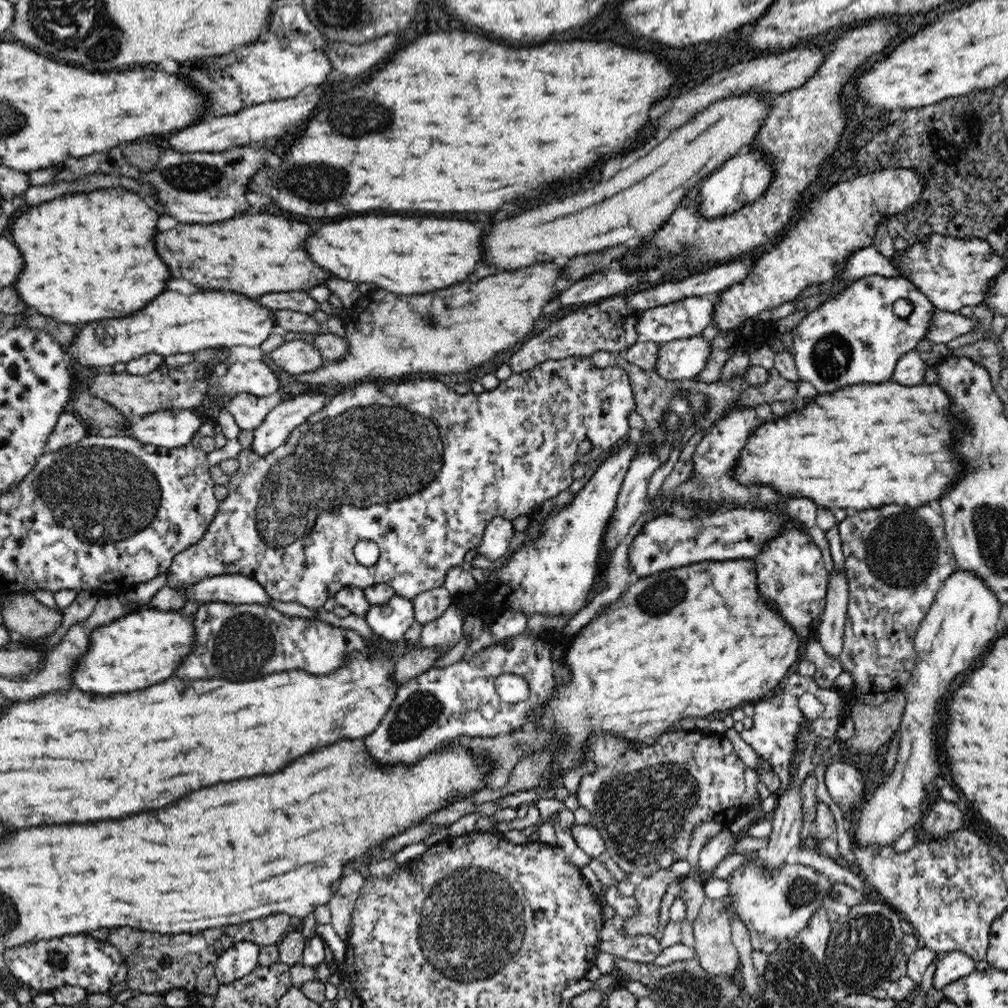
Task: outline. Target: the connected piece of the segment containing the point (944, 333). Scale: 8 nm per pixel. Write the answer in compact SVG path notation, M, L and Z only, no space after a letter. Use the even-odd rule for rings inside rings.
M939 311L934 314L934 322L927 338L932 343L944 343L945 345L965 334L970 334L980 327L980 322L975 316L964 317L960 313Z

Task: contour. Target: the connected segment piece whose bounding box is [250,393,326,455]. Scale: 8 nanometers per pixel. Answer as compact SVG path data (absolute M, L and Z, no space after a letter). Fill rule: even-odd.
M301 393L284 399L268 411L264 422L255 428L250 448L258 455L265 455L288 440L294 428L304 424L310 416L322 410L326 402L324 393Z

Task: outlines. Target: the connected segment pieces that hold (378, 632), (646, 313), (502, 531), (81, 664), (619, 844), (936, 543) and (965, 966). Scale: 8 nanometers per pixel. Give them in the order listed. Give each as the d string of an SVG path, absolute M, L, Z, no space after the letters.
M396 594L386 604L371 606L365 618L375 636L388 641L402 638L416 622L412 601Z
M693 296L642 311L642 316L640 316L637 325L638 341L664 344L672 340L700 335L705 328L708 328L709 324L713 324L712 318L714 318L714 308L716 308L714 302L714 296Z
M494 516L492 520L489 520L486 530L484 530L482 542L475 549L476 553L484 554L491 561L507 556L513 531L512 521L502 518L502 516Z
M144 608L110 622L102 624L100 628L90 630L90 648L88 652L76 662L73 686L86 693L109 696L127 694L151 688L173 678L186 658L194 652L194 617L184 616L180 611L161 611Z
M676 727L673 730L664 732L662 736L658 736L658 738L656 738L652 744L648 744L648 746L631 748L631 744L629 744L627 740L623 740L622 735L600 732L598 738L596 738L596 743L593 745L593 751L593 761L596 769L594 772L588 774L588 776L582 776L576 797L581 807L590 812L591 820L589 826L596 827L600 831L602 838L605 840L606 853L622 870L635 877L652 876L652 874L656 874L658 870L664 868L670 869L670 866L672 866L674 862L678 862L678 860L686 860L687 854L689 853L691 836L696 827L700 826L702 822L716 822L720 824L724 830L727 830L741 814L749 809L752 798L758 796L756 784L760 782L760 775L758 775L756 770L748 767L742 759L738 757L733 749L732 743L726 738L724 733L716 733L710 730L708 732L700 732L698 730L684 732Z
M886 504L880 508L867 508L866 510L850 509L847 511L846 518L839 522L838 529L841 538L841 548L845 556L846 580L848 582L848 606L846 612L845 635L843 640L843 649L839 654L840 663L842 663L843 672L850 673L854 679L854 688L852 694L857 702L868 704L869 706L880 706L890 702L894 695L904 692L909 682L910 674L915 665L914 637L916 636L917 626L924 620L929 607L932 606L938 590L944 581L959 570L955 552L952 550L950 542L946 539L944 519L929 505L912 508L911 506L902 506L899 504Z
M953 951L943 954L939 959L932 982L936 989L944 988L947 984L976 970L976 962L964 952Z

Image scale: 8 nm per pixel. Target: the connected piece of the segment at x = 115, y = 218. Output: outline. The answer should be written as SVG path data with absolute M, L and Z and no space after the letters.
M108 188L90 194L69 193L30 207L13 221L12 240L26 260L26 270L18 276L14 287L29 312L36 310L38 314L56 321L81 325L130 316L164 292L166 282L170 280L170 270L156 252L156 226L160 214L154 208L148 208L138 194L126 190Z

